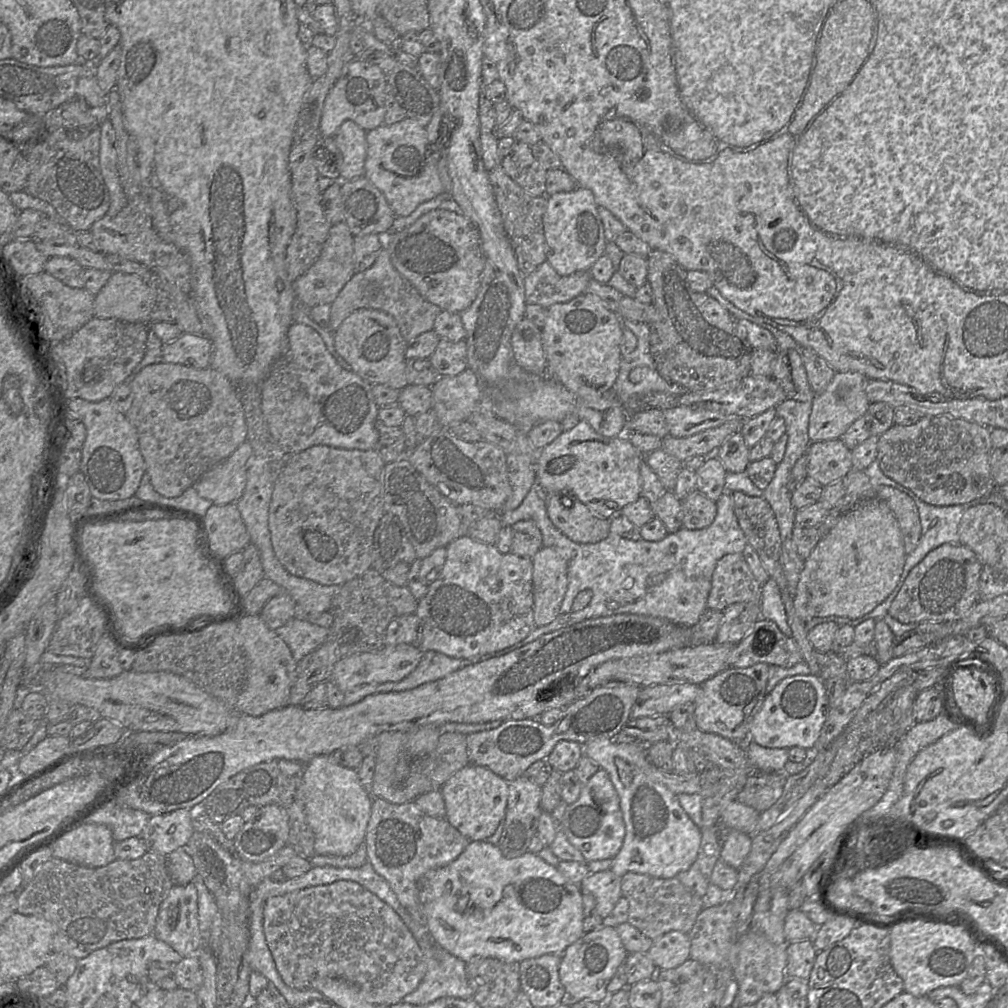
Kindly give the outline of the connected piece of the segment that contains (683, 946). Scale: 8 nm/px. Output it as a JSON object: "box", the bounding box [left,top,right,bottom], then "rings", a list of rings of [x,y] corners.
{"box":[646,931,690,969],"rings":[[[670,931],[652,941],[646,954],[660,969],[675,968],[690,958],[690,939],[687,933]]]}

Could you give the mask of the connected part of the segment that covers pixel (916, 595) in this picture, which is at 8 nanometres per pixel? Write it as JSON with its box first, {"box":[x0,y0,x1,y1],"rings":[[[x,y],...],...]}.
{"box":[887,544,983,624],"rings":[[[942,544],[931,550],[906,577],[887,614],[904,624],[956,621],[979,601],[979,580],[983,565],[968,547]]]}

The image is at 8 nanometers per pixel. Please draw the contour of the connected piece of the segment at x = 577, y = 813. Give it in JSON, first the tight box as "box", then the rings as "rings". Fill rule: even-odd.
{"box":[561,769,625,863],"rings":[[[599,769],[581,789],[579,798],[567,805],[561,829],[569,842],[580,851],[586,863],[596,860],[613,859],[620,851],[625,838],[625,823],[620,800],[609,774]],[[584,844],[590,844],[586,850]]]}

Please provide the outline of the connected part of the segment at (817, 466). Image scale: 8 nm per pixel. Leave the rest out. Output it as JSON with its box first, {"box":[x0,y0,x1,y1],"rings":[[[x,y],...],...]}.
{"box":[808,439,853,487],"rings":[[[841,439],[811,443],[808,457],[808,477],[822,487],[841,481],[853,470],[851,450]]]}

